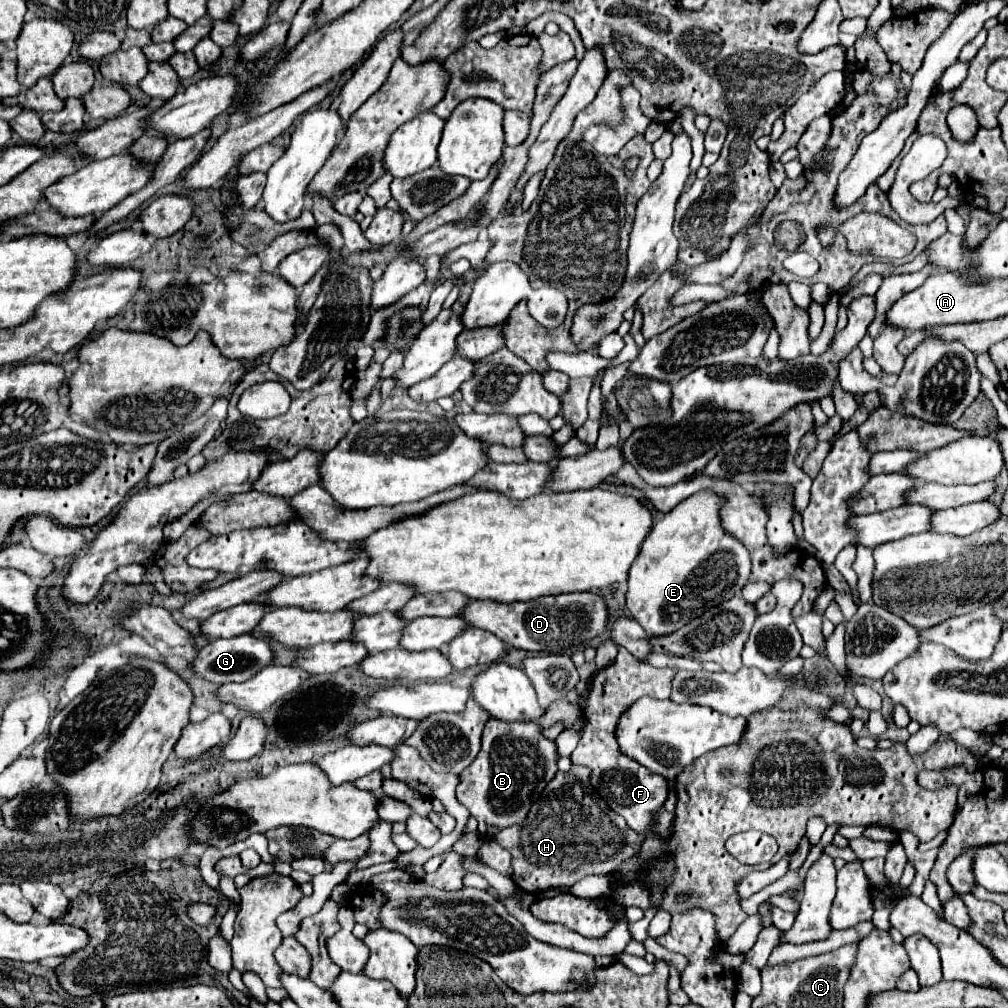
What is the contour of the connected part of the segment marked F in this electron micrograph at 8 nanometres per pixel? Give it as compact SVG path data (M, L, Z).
M619 648L617 660L593 676L595 680L591 682L585 700L577 694L577 688L573 688L567 694L569 702L579 704L583 714L581 718L585 724L577 748L571 752L571 762L583 764L585 768L591 770L589 776L591 786L611 806L611 810L621 814L627 820L629 828L633 828L639 834L651 834L653 812L663 806L667 796L667 780L659 774L649 772L645 766L625 756L617 748L613 728L617 726L621 712L641 696L651 694L653 698L669 698L669 684L673 680L673 672L677 672L677 668L653 668L633 658L629 652L625 652L625 648Z

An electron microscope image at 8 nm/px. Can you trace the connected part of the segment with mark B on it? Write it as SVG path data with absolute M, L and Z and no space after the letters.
M489 718L483 730L481 752L471 762L471 766L461 772L461 784L457 786L457 800L477 818L487 824L487 828L503 830L511 824L521 824L531 808L531 804L539 798L551 776L557 772L557 752L555 742L543 738L541 728L533 722L503 722L497 718Z

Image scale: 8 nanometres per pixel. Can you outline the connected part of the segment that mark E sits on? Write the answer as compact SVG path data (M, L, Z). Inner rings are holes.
M701 490L681 504L677 504L671 512L667 512L659 522L653 524L649 536L641 544L641 552L629 570L629 588L627 588L627 610L631 618L643 626L647 638L667 636L675 630L683 628L705 610L715 608L717 604L733 598L741 592L751 574L749 552L733 536L725 536L721 532L721 520L717 510L721 508L721 498L711 490Z

